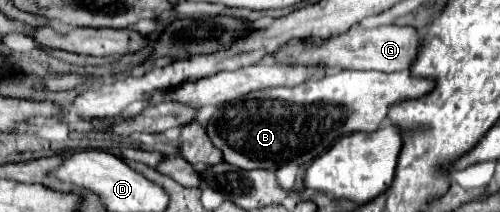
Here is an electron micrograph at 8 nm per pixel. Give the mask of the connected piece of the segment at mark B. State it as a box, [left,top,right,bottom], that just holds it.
[206,71,434,171]

